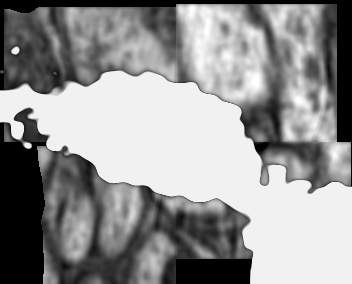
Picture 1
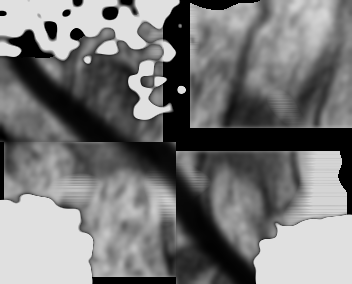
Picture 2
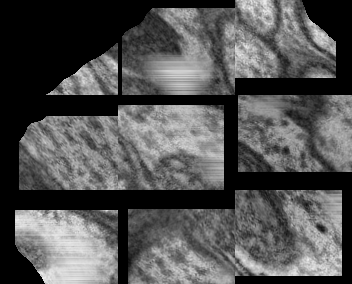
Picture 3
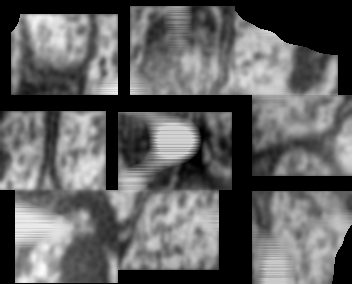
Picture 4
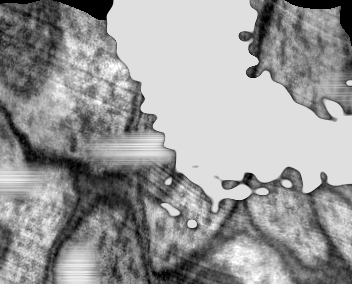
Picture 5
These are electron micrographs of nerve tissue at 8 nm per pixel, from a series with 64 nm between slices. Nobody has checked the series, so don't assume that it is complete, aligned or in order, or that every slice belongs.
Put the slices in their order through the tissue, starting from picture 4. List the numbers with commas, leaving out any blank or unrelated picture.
4, 2, 1, 3, 5

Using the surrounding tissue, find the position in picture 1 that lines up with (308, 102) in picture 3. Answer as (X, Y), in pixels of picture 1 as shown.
(257, 129)

